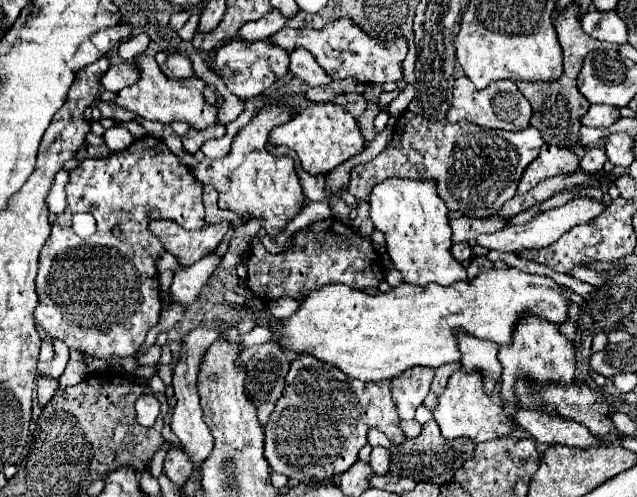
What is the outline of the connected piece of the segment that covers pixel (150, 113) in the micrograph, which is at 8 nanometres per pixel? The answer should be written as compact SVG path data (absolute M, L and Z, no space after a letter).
M140 56L138 68L140 68L140 80L136 84L122 88L120 92L102 92L102 100L114 100L118 106L132 110L146 120L154 120L162 124L180 120L196 130L206 130L218 124L218 110L212 104L208 104L202 94L206 88L206 82L202 82L196 76L186 80L166 80L152 56Z

